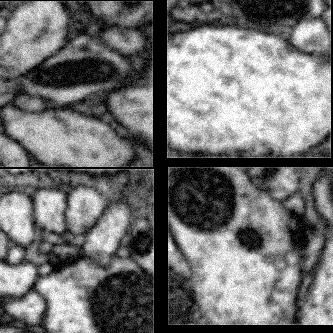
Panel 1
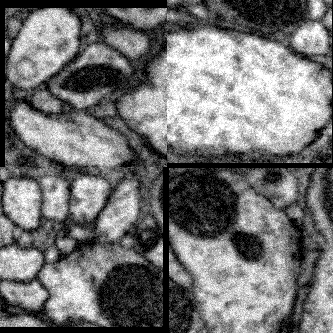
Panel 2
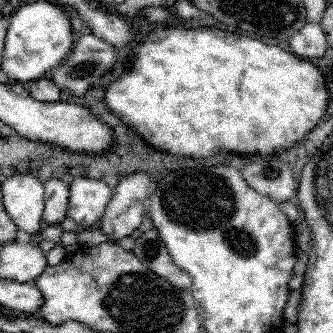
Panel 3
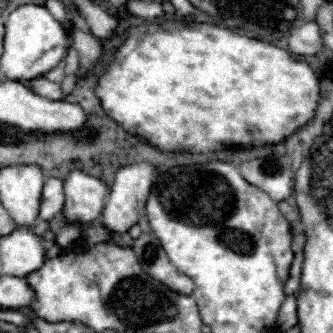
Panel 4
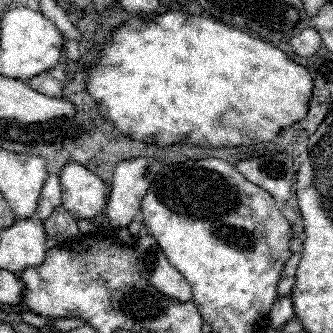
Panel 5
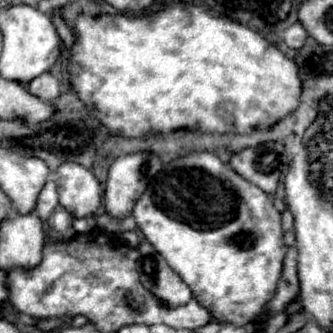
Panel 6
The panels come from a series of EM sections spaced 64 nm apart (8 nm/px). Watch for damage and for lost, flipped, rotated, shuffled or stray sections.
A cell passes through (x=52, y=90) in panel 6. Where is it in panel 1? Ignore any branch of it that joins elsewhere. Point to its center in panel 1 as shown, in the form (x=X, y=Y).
(x=27, y=104)

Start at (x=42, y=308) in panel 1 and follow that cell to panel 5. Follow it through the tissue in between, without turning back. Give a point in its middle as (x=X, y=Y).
(x=5, y=287)

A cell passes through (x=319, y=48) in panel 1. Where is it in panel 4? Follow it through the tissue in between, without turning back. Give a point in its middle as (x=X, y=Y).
(x=307, y=40)

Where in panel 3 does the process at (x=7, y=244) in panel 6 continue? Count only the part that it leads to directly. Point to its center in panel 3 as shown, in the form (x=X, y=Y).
(x=21, y=261)

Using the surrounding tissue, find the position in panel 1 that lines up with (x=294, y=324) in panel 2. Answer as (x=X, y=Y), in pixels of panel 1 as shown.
(x=293, y=314)

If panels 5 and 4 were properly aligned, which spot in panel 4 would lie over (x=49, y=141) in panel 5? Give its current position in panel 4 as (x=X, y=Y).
(x=50, y=144)

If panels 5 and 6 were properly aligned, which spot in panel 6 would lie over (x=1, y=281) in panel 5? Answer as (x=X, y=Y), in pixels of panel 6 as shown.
(x=0, y=288)

